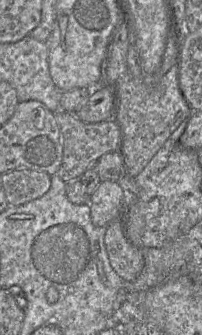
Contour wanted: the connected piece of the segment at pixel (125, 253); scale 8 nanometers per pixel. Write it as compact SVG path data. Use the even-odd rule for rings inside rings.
M121 217L106 227L104 237L110 264L124 281L135 280L144 267L141 249L133 246L124 233Z

